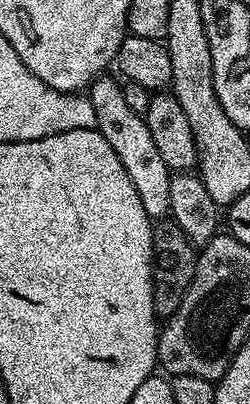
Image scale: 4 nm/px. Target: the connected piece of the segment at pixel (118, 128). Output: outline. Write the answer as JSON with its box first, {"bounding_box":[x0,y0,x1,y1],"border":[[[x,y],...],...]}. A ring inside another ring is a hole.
{"bounding_box":[89,75,173,219],"border":[[[100,75],[91,82],[89,96],[95,112],[95,128],[99,130],[109,147],[117,151],[117,159],[121,159],[121,167],[129,171],[129,179],[133,179],[133,187],[137,187],[145,211],[153,219],[163,219],[171,212],[169,207],[169,183],[173,176],[165,159],[161,159],[153,135],[149,135],[149,127],[144,114],[133,111],[129,103],[125,103],[123,85],[115,82],[111,75]]]}

